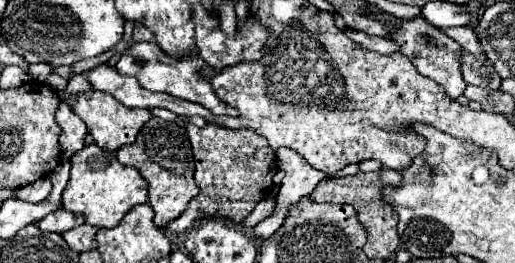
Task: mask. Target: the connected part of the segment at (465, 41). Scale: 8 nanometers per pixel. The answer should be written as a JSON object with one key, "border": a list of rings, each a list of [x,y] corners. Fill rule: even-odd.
{"border":[[[469,27],[445,29],[445,33],[447,33],[449,37],[453,37],[453,39],[457,39],[457,41],[463,45],[463,49],[467,49],[471,55],[475,55],[475,57],[483,57],[483,59],[487,61],[487,55],[483,53],[483,49],[481,49],[481,45],[479,45],[477,35],[475,35]]]}

